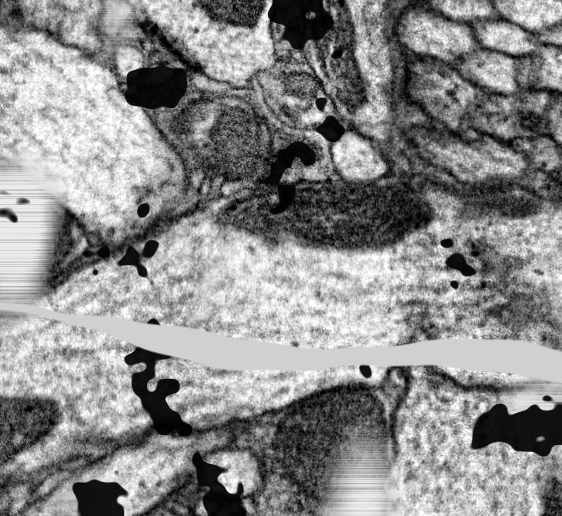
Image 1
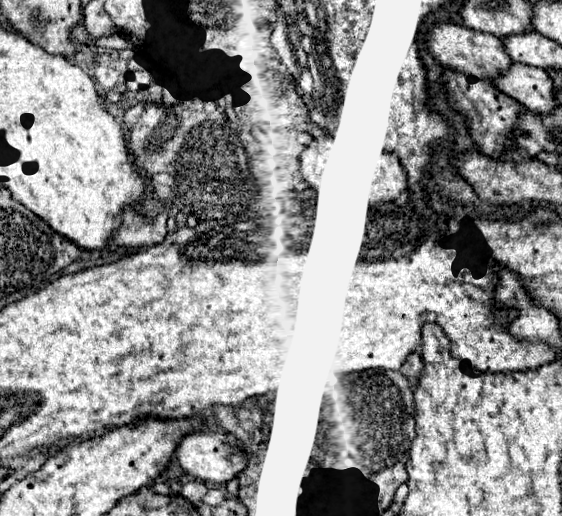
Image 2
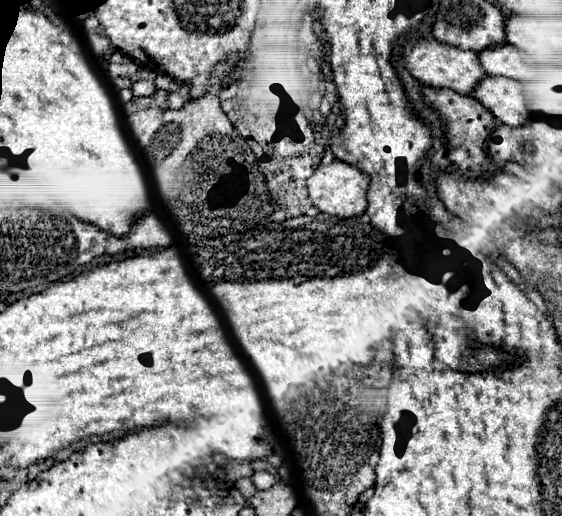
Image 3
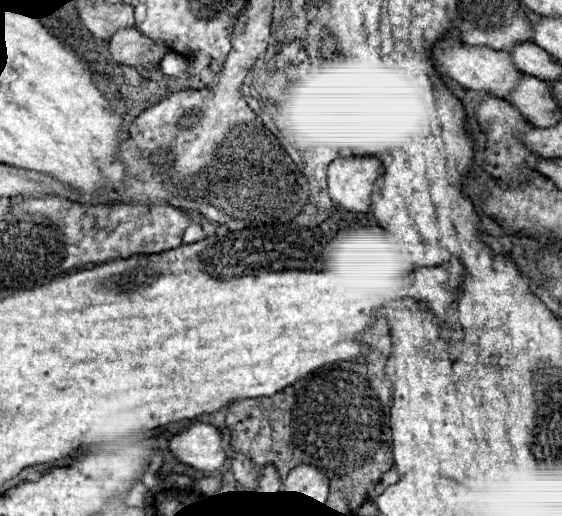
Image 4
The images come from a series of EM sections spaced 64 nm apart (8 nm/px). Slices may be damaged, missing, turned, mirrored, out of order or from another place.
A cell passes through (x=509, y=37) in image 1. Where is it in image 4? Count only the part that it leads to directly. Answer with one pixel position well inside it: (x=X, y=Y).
(x=536, y=62)

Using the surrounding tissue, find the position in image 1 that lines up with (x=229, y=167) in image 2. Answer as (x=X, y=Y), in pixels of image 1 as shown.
(x=263, y=144)

